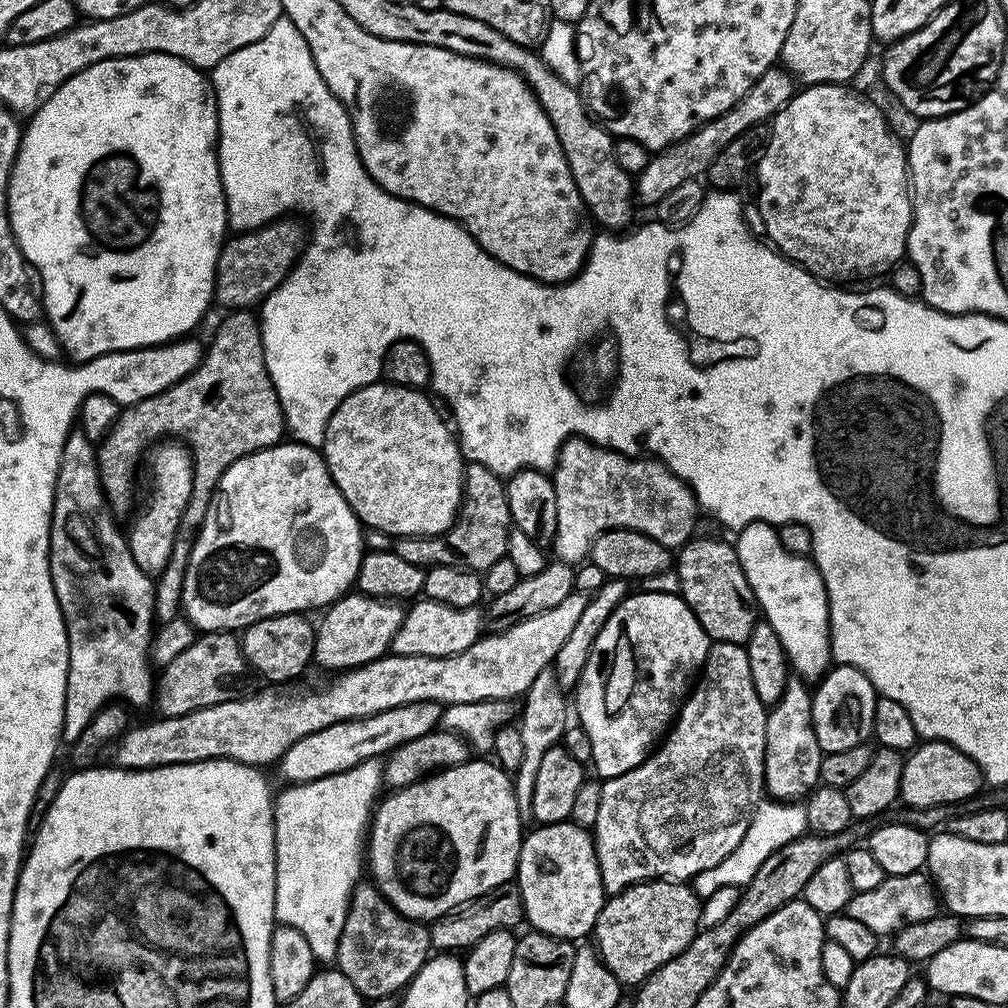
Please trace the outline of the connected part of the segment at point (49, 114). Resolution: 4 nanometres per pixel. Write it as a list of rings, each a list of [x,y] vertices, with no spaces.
[[[161,52],[106,58],[66,78],[66,82],[58,85],[41,102],[40,107],[31,113],[29,120],[32,121],[23,129],[20,149],[8,183],[8,217],[22,254],[28,259],[38,280],[40,275],[40,280],[44,283],[42,312],[47,323],[52,325],[56,343],[62,349],[63,355],[65,352],[68,355],[65,357],[83,362],[111,352],[154,348],[195,333],[192,331],[199,326],[200,319],[208,312],[208,303],[213,303],[216,267],[226,233],[229,231],[228,204],[224,200],[224,187],[220,181],[220,127],[216,117],[216,94],[212,91],[211,79],[190,62]]]

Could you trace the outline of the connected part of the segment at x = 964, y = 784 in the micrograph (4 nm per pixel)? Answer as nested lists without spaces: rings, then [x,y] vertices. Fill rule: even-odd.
[[[941,740],[917,743],[907,753],[900,783],[900,800],[908,803],[909,809],[933,808],[934,806],[953,806],[976,796],[986,781],[979,766],[962,750]]]

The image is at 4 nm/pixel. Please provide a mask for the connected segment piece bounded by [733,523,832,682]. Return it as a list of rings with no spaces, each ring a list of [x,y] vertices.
[[[750,523],[737,536],[733,548],[765,621],[777,631],[787,652],[789,667],[801,679],[813,682],[832,660],[828,595],[820,572],[809,557],[786,551],[773,525]]]

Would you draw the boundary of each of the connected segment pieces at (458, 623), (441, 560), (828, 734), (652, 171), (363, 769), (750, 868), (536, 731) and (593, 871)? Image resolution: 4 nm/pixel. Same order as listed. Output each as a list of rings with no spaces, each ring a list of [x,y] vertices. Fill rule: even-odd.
[[[427,598],[407,605],[402,626],[394,634],[391,651],[397,656],[453,656],[462,654],[479,640],[486,628],[486,620],[479,607],[455,608]]]
[[[469,463],[464,469],[460,512],[448,531],[442,536],[406,536],[397,539],[394,550],[398,558],[425,570],[454,566],[483,574],[490,570],[490,566],[494,566],[494,562],[498,562],[498,558],[507,556],[508,539],[513,527],[505,481],[486,466]]]
[[[845,664],[832,666],[812,693],[812,729],[818,738],[821,753],[850,750],[872,736],[872,723],[878,693],[870,678]]]
[[[783,67],[768,68],[766,74],[762,74],[762,78],[758,78],[758,82],[754,82],[750,90],[746,90],[744,97],[734,106],[730,106],[730,110],[726,110],[726,114],[706,122],[686,138],[671,144],[669,148],[659,149],[646,166],[646,170],[642,170],[640,175],[635,177],[635,199],[639,203],[641,200],[648,206],[654,206],[662,202],[662,198],[666,198],[670,190],[682,186],[682,182],[703,177],[714,162],[714,158],[718,158],[718,154],[722,154],[722,150],[726,150],[726,146],[730,146],[730,142],[734,142],[738,134],[746,134],[746,130],[767,125],[777,112],[781,112],[790,103],[794,95],[792,84],[794,85],[793,77]]]
[[[375,759],[364,760],[358,766],[305,784],[289,783],[284,786],[288,788],[275,793],[272,813],[276,839],[276,919],[286,926],[294,926],[294,930],[299,930],[306,937],[306,943],[310,950],[314,950],[317,961],[332,962],[338,954],[338,938],[346,922],[348,903],[361,879],[362,841],[378,800],[376,794],[383,784],[384,766]]]
[[[771,798],[761,799],[752,812],[746,834],[742,834],[742,842],[738,842],[735,850],[726,858],[722,858],[722,862],[718,862],[718,866],[714,866],[710,870],[702,870],[702,874],[694,877],[697,896],[707,898],[710,894],[714,894],[714,890],[722,890],[722,886],[743,889],[752,881],[754,874],[758,874],[758,868],[762,866],[762,862],[766,862],[766,858],[770,858],[772,854],[782,850],[782,846],[794,842],[807,832],[808,823],[803,803],[781,802]]]
[[[549,667],[542,670],[534,682],[530,682],[528,691],[522,697],[522,707],[518,712],[518,727],[522,734],[522,766],[515,770],[514,787],[520,818],[524,822],[532,820],[534,778],[538,778],[538,765],[546,755],[546,750],[557,747],[563,741],[564,731],[570,723],[570,700],[564,696],[567,696],[566,689],[560,685],[555,671]]]
[[[571,819],[557,824],[541,824],[533,829],[520,843],[514,877],[514,883],[520,889],[524,920],[532,923],[529,925],[535,931],[547,936],[583,941],[596,925],[606,899],[593,833],[581,824],[573,824]]]

